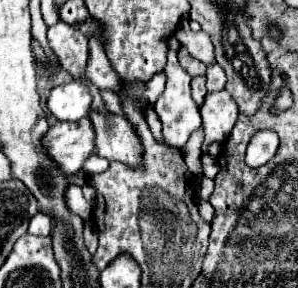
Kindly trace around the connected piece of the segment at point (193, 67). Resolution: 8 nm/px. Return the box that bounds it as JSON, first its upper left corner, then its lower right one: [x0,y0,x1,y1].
[178,47,206,77]

